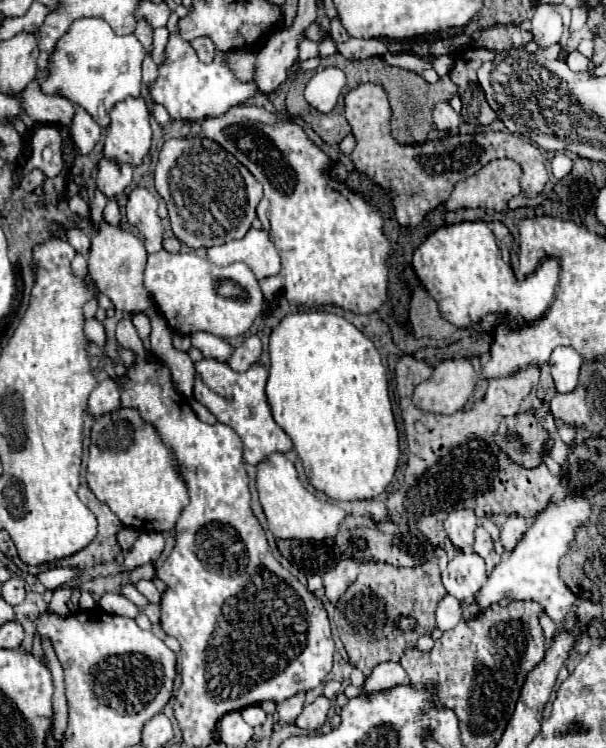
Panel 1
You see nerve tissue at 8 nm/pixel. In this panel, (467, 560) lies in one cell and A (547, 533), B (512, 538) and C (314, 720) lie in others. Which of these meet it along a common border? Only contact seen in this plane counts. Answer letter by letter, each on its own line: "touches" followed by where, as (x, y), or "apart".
A: touches (481, 588)
B: apart
C: apart

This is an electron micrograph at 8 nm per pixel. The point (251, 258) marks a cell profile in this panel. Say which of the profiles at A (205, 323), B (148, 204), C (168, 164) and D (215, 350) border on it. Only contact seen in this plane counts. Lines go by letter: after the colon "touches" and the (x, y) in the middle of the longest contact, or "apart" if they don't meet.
A: touches (233, 262)
B: apart
C: touches (230, 240)
D: apart

